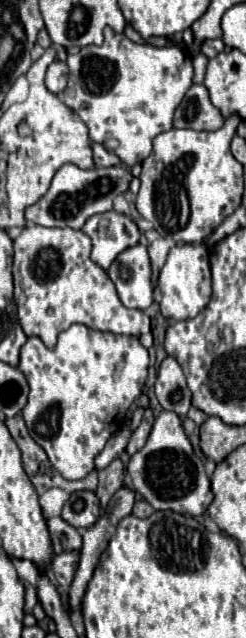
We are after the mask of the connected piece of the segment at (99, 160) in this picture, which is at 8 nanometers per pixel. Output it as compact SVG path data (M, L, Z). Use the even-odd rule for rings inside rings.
M91 144L91 150L93 150L93 162L95 162L97 168L121 164L121 160L115 154L109 154L101 144Z

